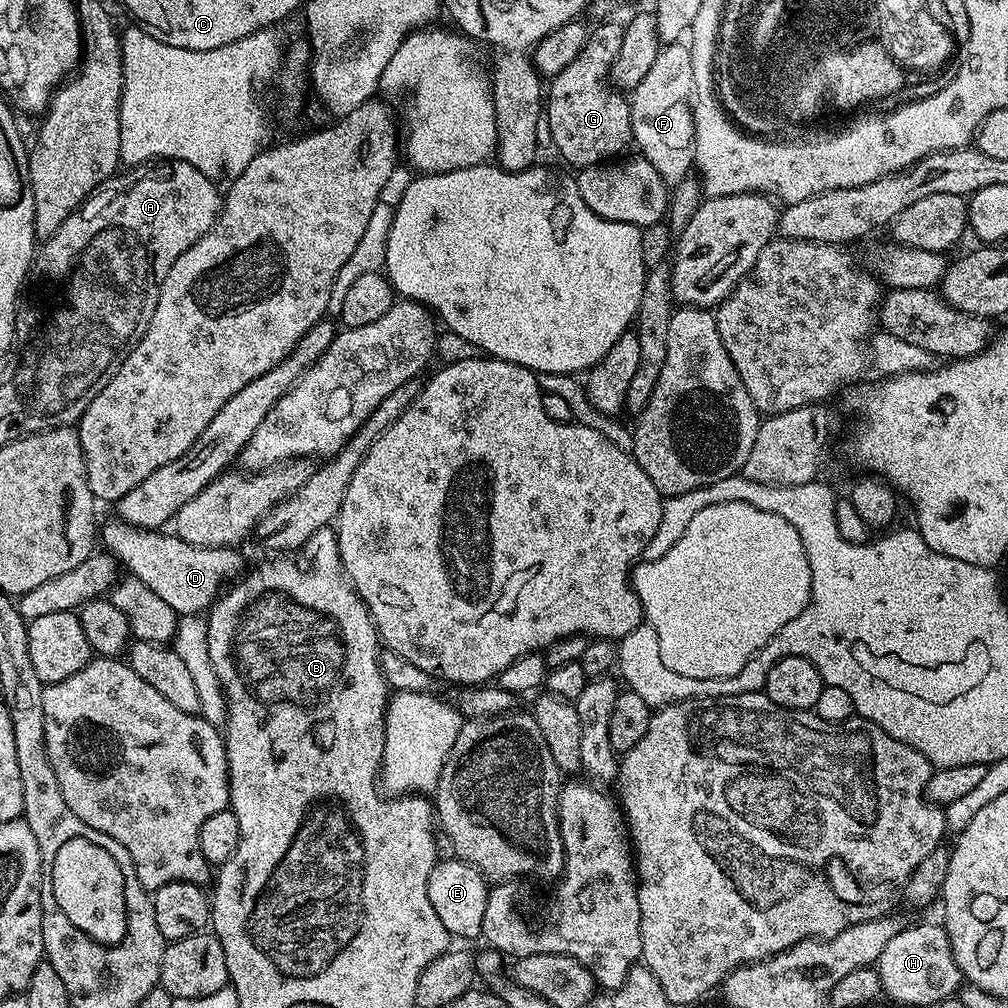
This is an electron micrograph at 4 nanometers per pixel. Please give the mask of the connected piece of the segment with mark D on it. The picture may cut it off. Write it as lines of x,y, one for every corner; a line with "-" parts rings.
112,518
112,521
105,528
103,525
98,532
102,544
104,540
105,545
103,544
103,547
115,556
123,567
125,564
131,575
136,576
142,582
146,582
146,586
150,586
150,590
154,590
154,594
158,594
158,598
162,598
162,602
166,602
166,606
170,606
170,610
174,610
180,616
207,613
208,609
216,603
216,597
225,591
226,585
235,581
245,571
246,565
244,565
243,554
236,552
240,550
235,547
195,548
193,544
186,543
175,534
163,536
164,534
160,530
135,528
119,518

